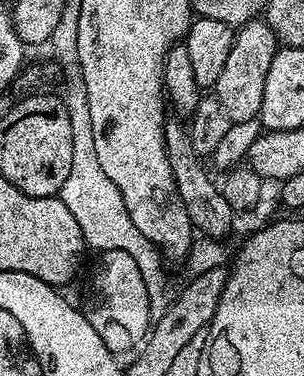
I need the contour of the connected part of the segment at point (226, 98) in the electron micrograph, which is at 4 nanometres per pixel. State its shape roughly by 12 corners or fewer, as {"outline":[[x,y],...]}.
{"outline":[[263,18],[235,32],[214,98],[234,123],[262,109],[278,50]]}

